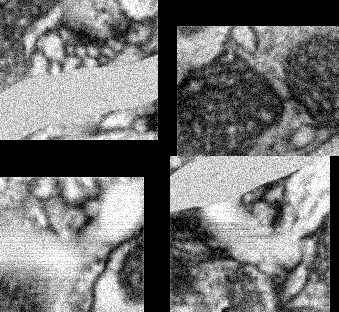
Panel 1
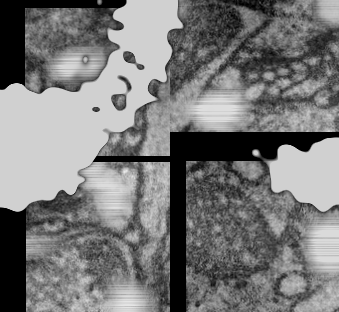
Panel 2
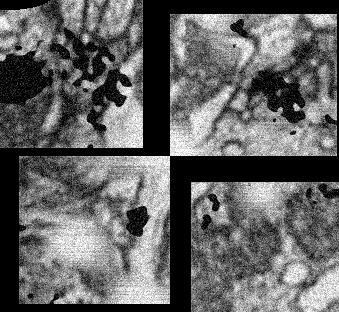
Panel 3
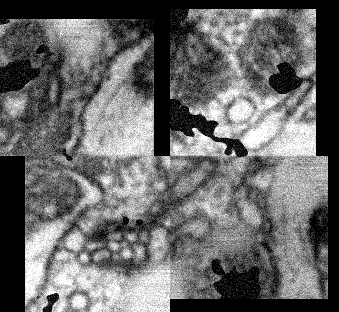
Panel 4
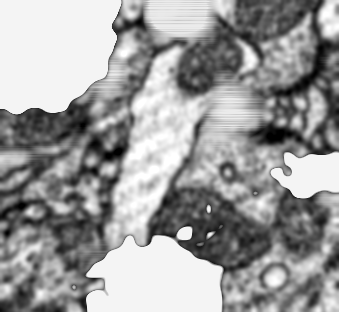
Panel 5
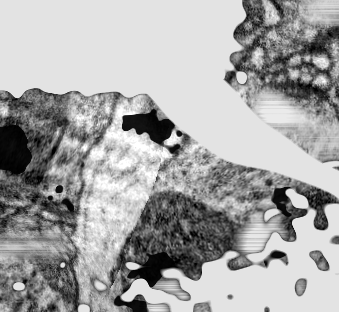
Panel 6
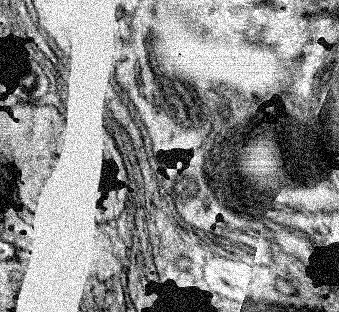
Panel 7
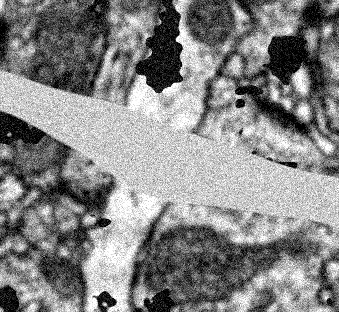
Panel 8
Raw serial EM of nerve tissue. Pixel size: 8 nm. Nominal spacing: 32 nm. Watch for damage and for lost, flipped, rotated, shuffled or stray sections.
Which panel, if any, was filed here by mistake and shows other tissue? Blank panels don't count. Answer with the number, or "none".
7

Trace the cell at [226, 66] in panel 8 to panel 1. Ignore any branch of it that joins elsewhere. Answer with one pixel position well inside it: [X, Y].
[53, 47]

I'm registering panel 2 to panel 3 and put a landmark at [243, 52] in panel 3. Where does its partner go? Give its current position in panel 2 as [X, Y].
[245, 25]

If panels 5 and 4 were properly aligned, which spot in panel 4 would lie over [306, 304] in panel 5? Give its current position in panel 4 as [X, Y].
[266, 136]

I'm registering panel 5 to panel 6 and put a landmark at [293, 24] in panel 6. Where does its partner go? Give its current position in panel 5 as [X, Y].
[271, 66]

